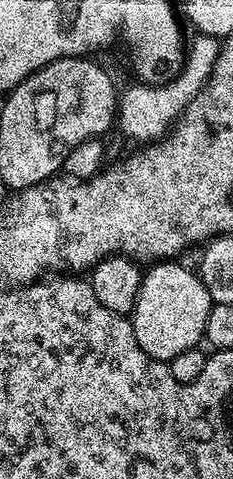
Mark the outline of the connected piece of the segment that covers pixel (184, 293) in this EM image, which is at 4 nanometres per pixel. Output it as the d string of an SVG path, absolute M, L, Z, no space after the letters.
M158 261L147 266L132 312L140 349L154 359L168 361L176 357L176 353L184 353L184 349L199 346L204 339L204 325L208 325L211 306L208 289L191 268L189 271L181 267L178 261Z

